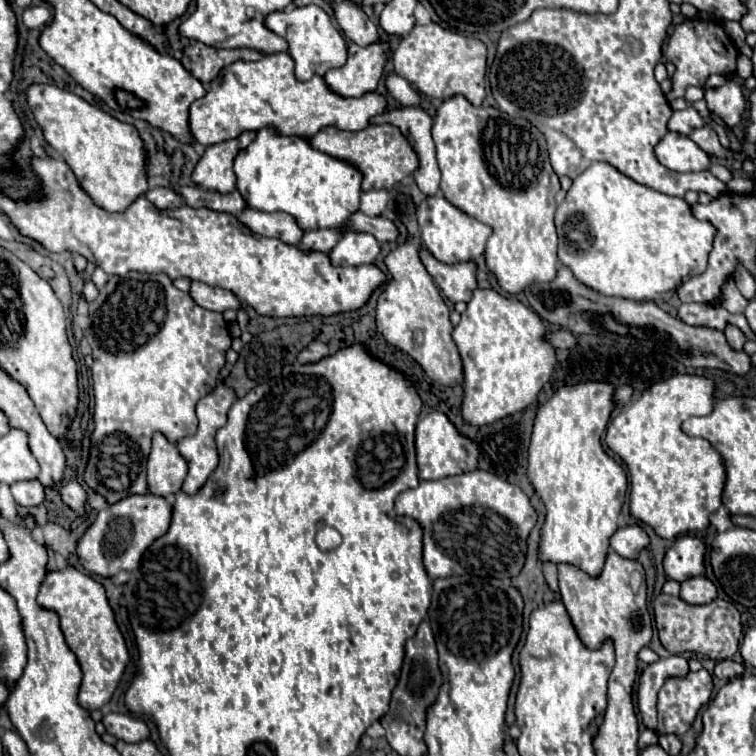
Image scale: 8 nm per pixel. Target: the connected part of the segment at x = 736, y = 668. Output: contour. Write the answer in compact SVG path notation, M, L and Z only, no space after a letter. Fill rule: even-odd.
M719 661L717 665L715 665L715 675L719 677L719 679L733 679L735 675L739 675L741 673L741 665L737 665L735 661Z

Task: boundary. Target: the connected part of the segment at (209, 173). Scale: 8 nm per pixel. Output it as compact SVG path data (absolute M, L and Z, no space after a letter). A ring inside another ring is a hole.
M243 133L239 139L223 141L215 147L207 147L199 163L195 165L191 179L195 185L217 191L217 193L231 193L235 189L235 173L233 173L233 159L235 155L245 149L255 139L255 133Z

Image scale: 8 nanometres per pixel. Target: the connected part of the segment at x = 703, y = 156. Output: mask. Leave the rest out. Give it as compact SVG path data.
M667 133L655 145L655 157L671 171L703 171L709 167L709 155L681 133Z

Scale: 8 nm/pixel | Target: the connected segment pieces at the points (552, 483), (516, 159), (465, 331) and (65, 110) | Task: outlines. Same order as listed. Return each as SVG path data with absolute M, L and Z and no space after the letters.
M577 383L573 387L561 387L545 405L539 407L533 425L529 445L527 477L545 505L545 523L539 539L539 561L541 563L569 563L585 571L589 577L597 577L603 569L609 553L609 539L617 531L617 517L621 513L627 475L617 461L613 461L601 447L601 435L607 429L613 411L613 385L611 383Z
M455 95L455 97L443 101L443 105L437 109L437 115L433 119L433 141L435 141L435 147L437 147L437 161L439 161L439 169L441 169L441 191L443 191L445 199L451 205L455 205L457 209L461 209L463 213L467 213L469 217L475 217L475 219L479 219L481 223L487 223L493 229L493 233L491 233L491 237L487 241L487 247L485 247L485 263L487 263L489 273L497 279L499 287L505 293L515 297L515 295L523 293L533 283L553 281L555 275L557 275L557 265L559 265L559 259L557 259L557 233L555 233L555 223L553 223L553 217L555 217L555 193L561 187L559 187L557 175L551 169L549 157L547 157L545 135L537 127L533 127L527 119L509 117L507 113L503 113L503 111L499 111L495 107L489 107L489 109L485 109L485 107L473 107L465 97Z
M475 289L459 325L453 329L453 341L463 361L463 405L461 417L467 425L489 425L531 405L543 385L549 381L555 365L555 349L543 341L545 327L539 315L521 301L505 297L493 289Z
M31 83L25 89L25 99L35 121L43 129L45 141L65 159L81 189L97 207L105 211L123 211L131 199L137 199L149 189L147 175L143 175L143 141L133 125L121 123L75 93L49 83Z

